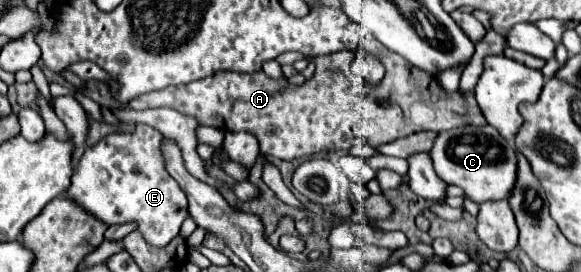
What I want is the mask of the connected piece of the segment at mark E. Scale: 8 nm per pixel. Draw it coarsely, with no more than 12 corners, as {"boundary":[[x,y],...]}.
{"boundary":[[160,131],[88,147],[68,199],[106,225],[150,245],[180,233],[188,203]]}

